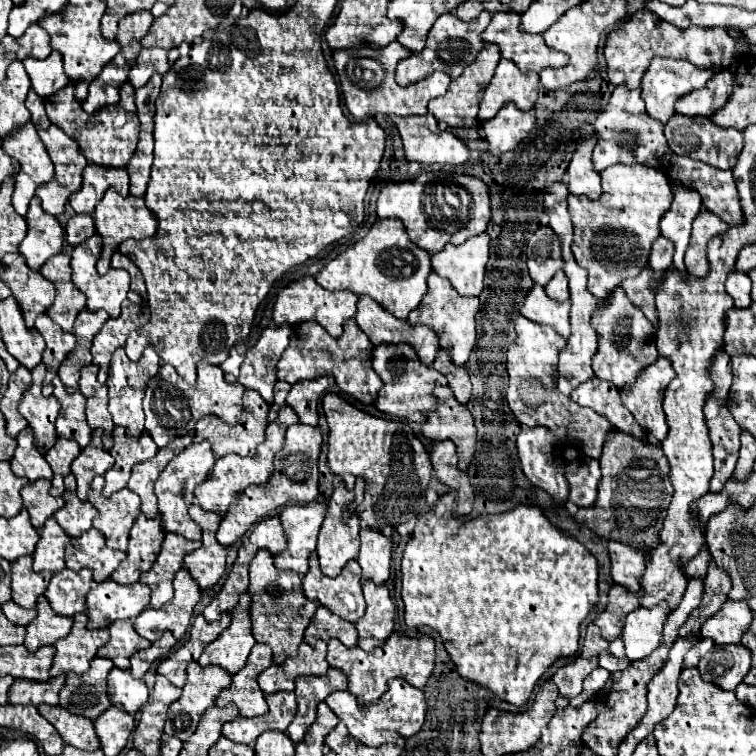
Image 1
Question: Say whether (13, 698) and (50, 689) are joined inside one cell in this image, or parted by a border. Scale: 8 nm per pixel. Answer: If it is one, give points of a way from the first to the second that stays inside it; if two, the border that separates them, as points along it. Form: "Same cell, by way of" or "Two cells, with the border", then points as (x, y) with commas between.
Same cell, by way of (28, 694), (31, 690), (48, 687)

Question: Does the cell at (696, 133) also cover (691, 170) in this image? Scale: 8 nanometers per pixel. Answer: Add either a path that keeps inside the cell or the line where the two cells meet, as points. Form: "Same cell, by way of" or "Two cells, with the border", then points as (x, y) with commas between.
Two cells, with the border (673, 154), (687, 155), (687, 158), (708, 163), (708, 165), (717, 167), (719, 170), (732, 170)

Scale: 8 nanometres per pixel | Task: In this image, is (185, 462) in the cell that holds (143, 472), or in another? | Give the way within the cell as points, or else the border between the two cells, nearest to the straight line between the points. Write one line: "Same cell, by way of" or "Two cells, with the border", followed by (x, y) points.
Two cells, with the border (159, 518), (157, 497), (154, 491), (156, 481), (160, 473), (166, 468), (166, 465), (194, 441)

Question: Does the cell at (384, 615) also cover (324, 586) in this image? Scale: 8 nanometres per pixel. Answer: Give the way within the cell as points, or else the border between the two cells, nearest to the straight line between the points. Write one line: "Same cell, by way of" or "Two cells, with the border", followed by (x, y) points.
Two cells, with the border (355, 624), (357, 623), (357, 620), (360, 619), (360, 617), (364, 616), (367, 607), (362, 589), (362, 581)

